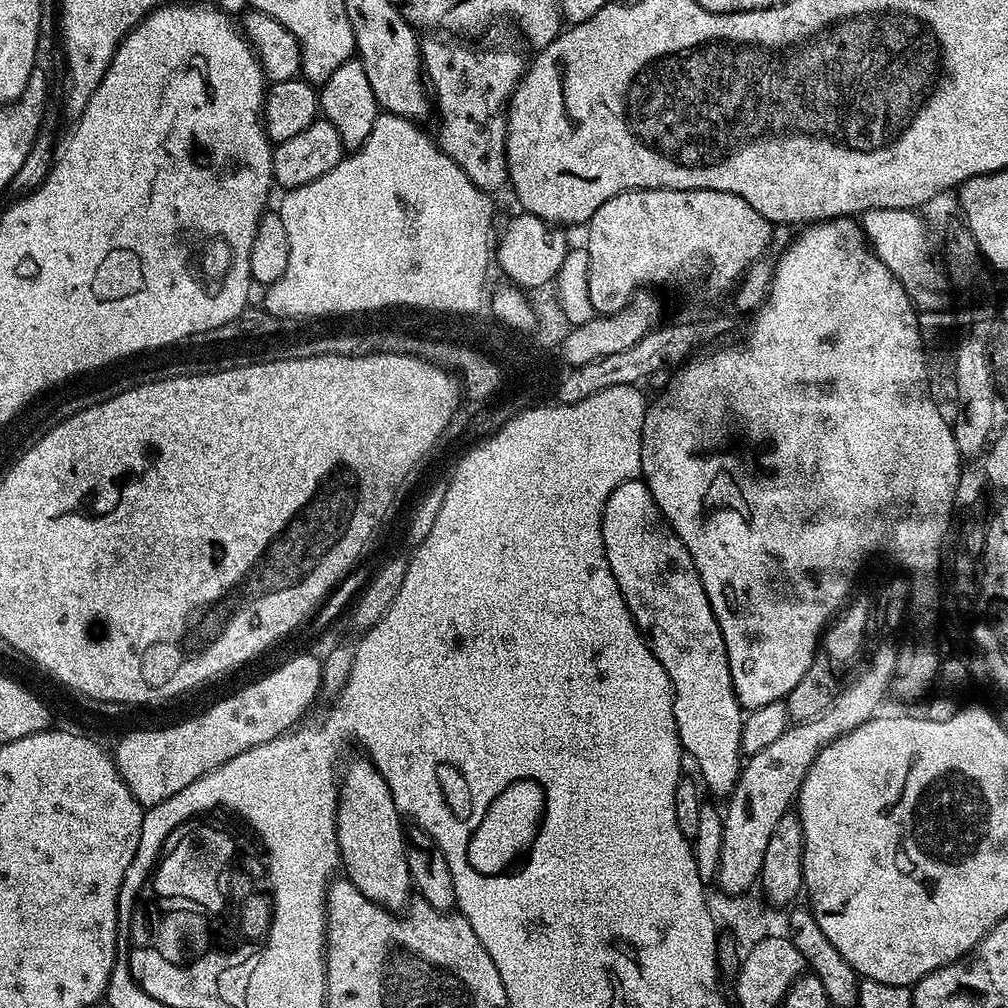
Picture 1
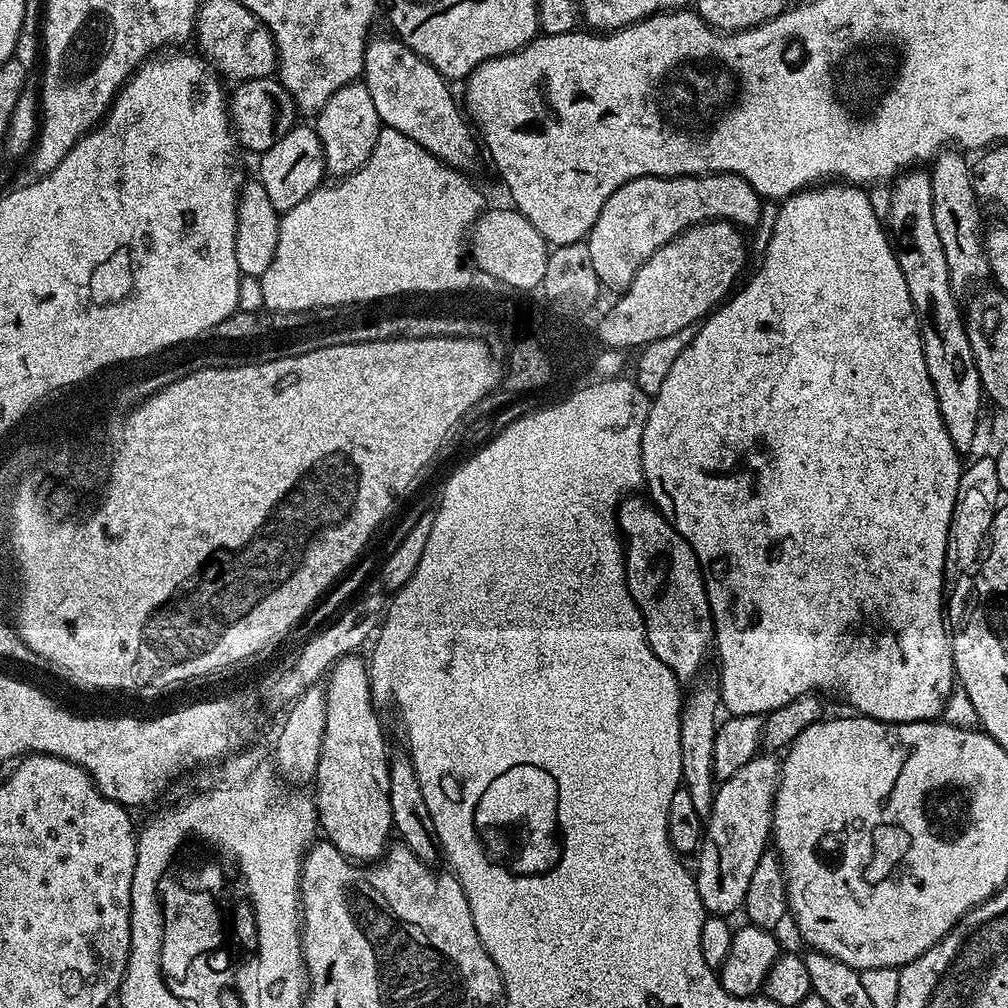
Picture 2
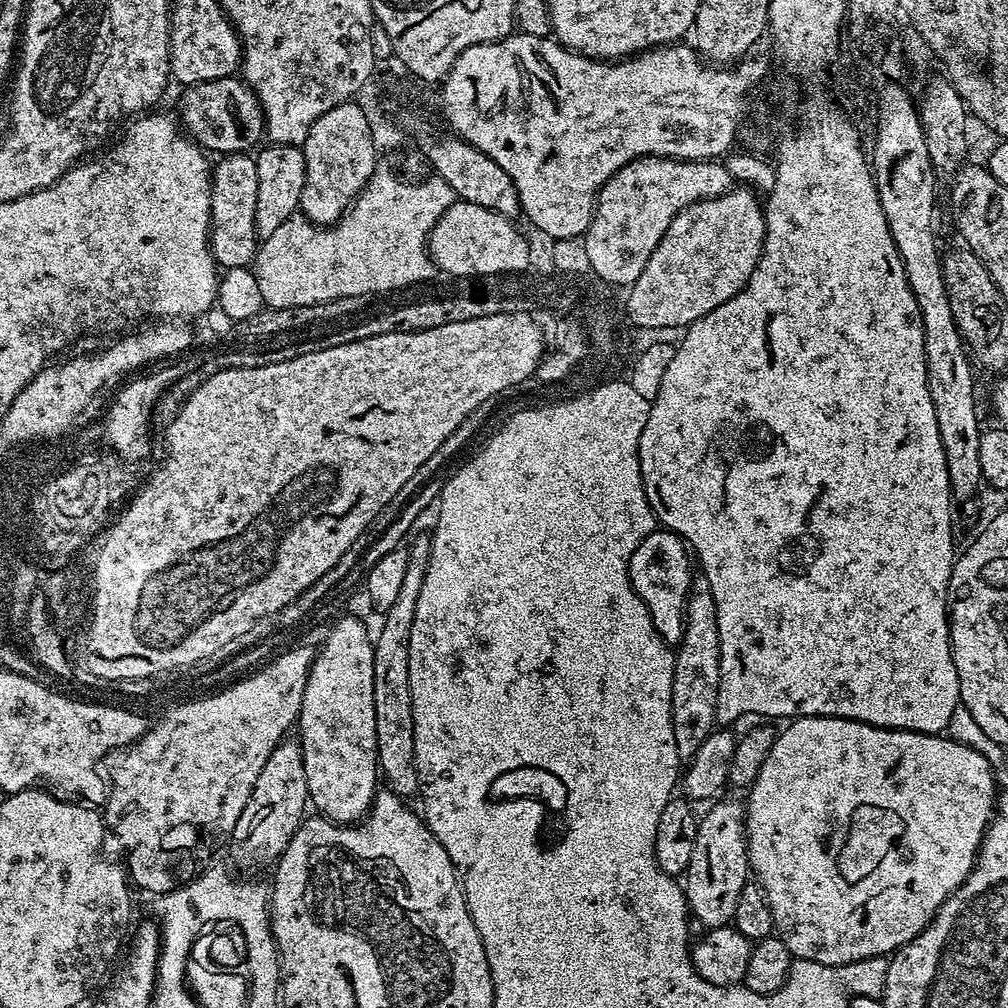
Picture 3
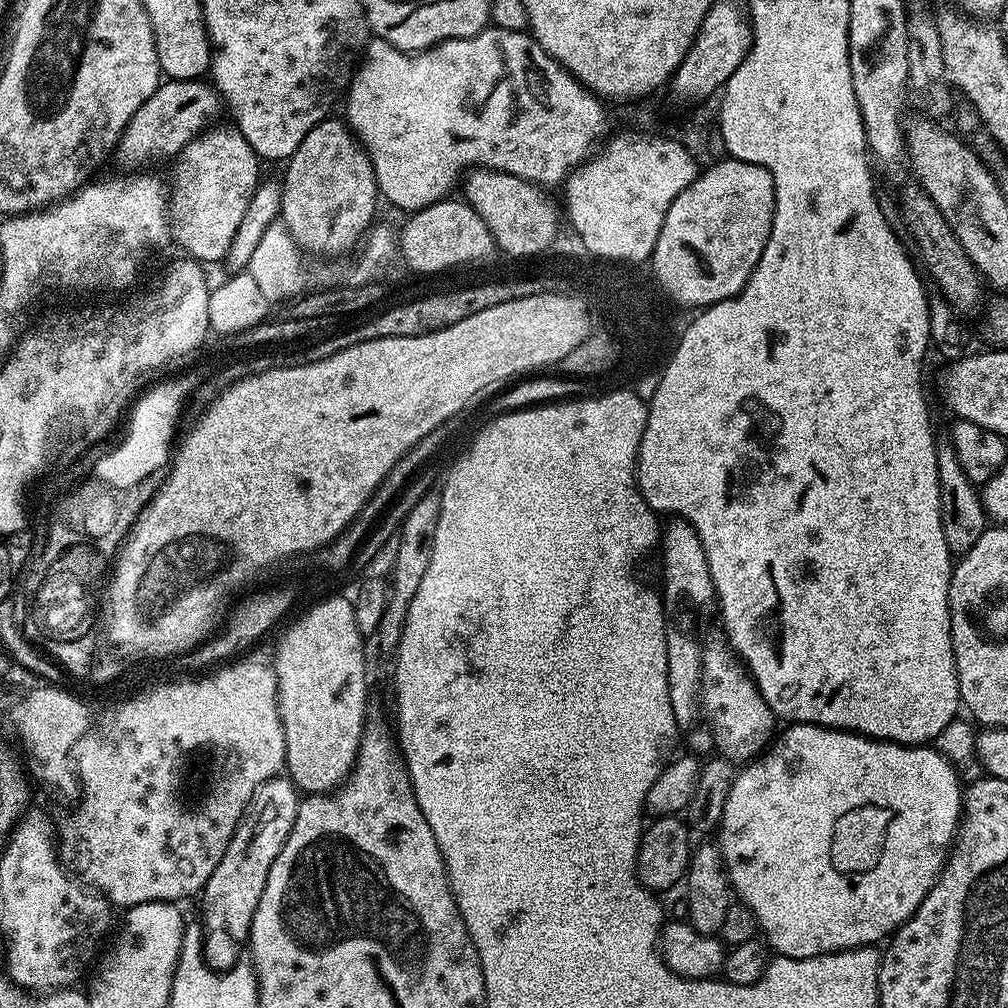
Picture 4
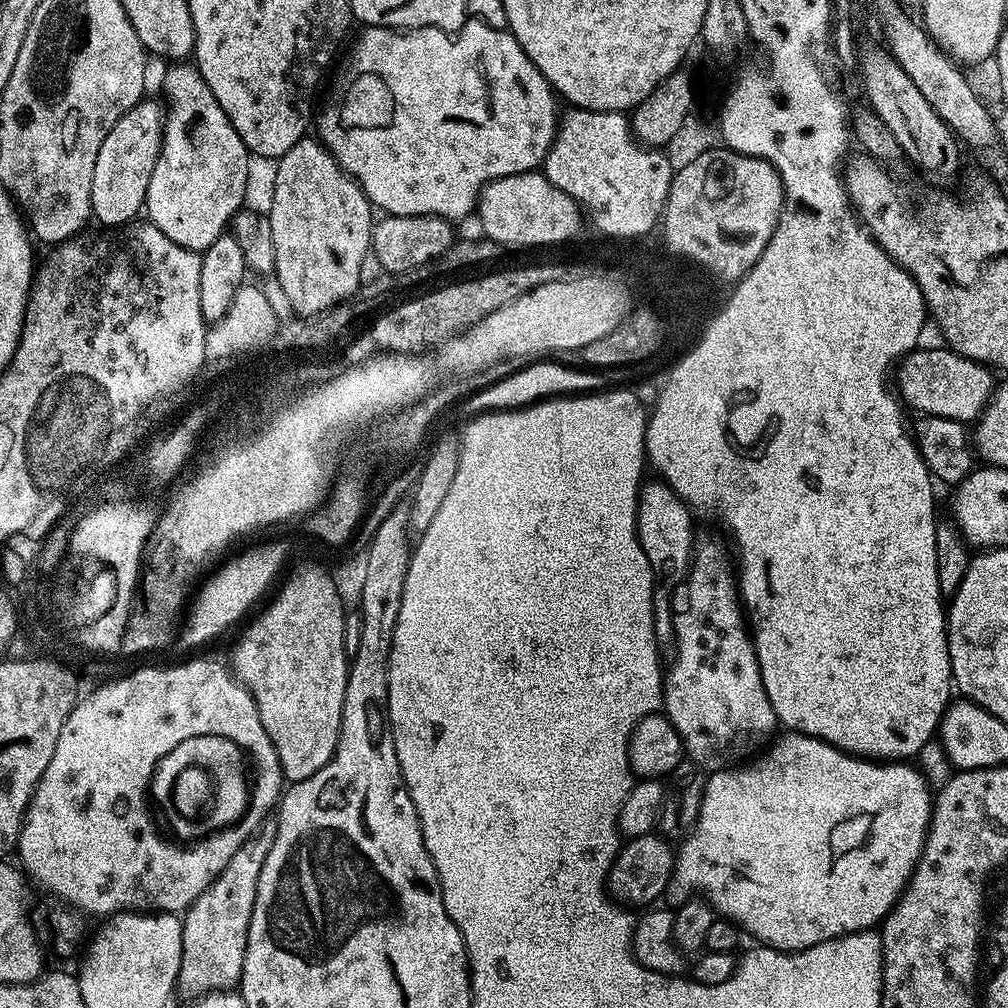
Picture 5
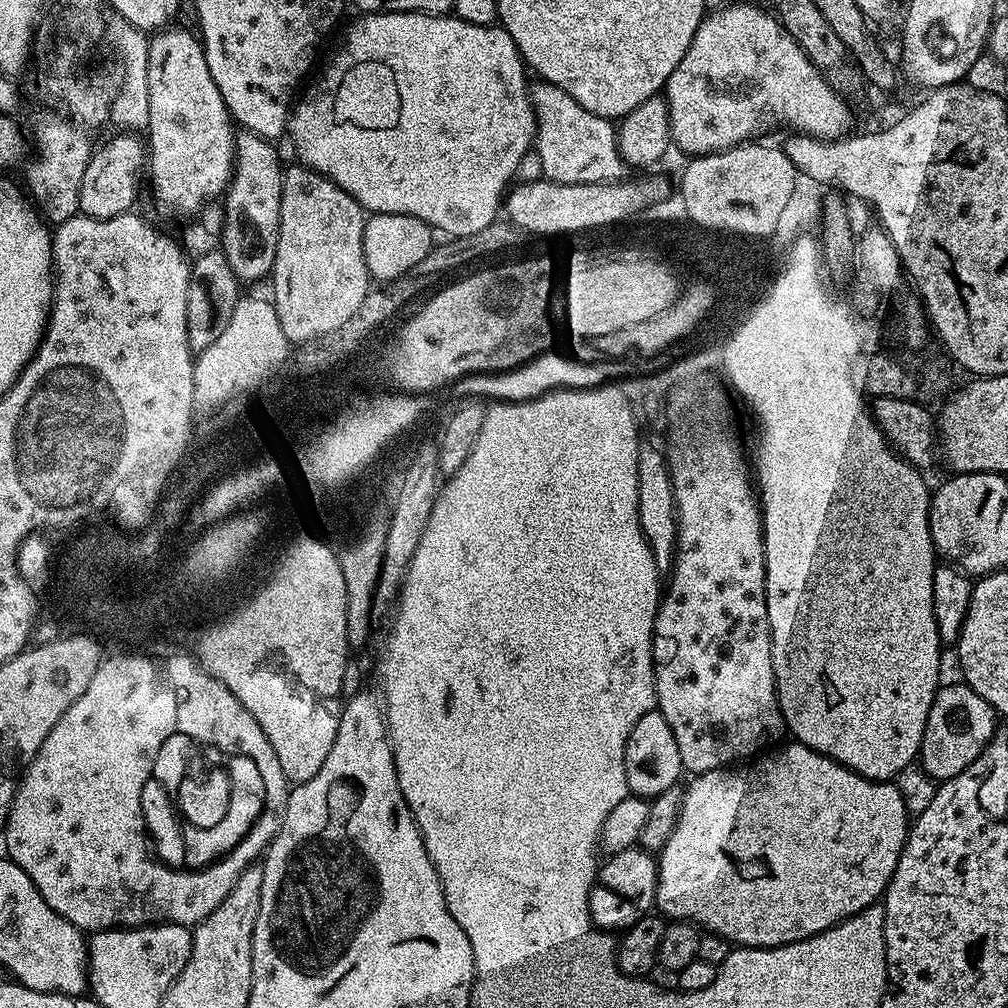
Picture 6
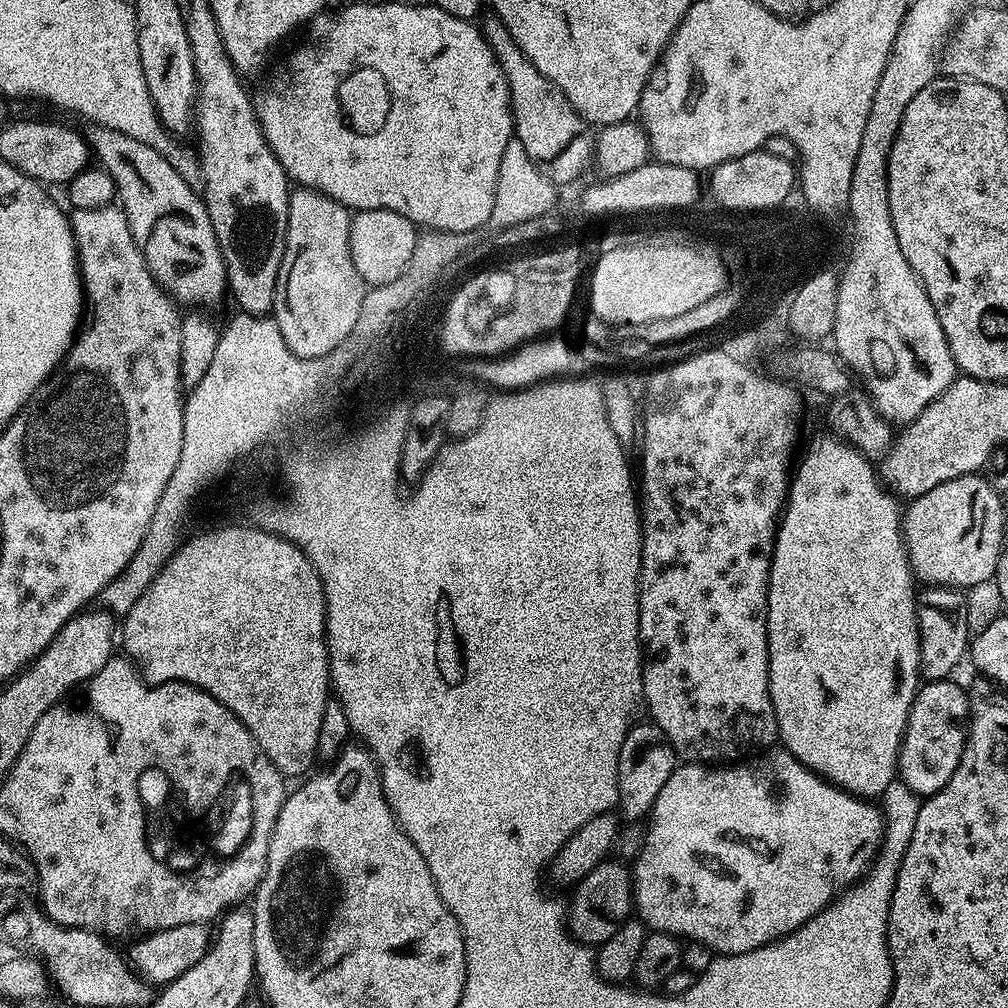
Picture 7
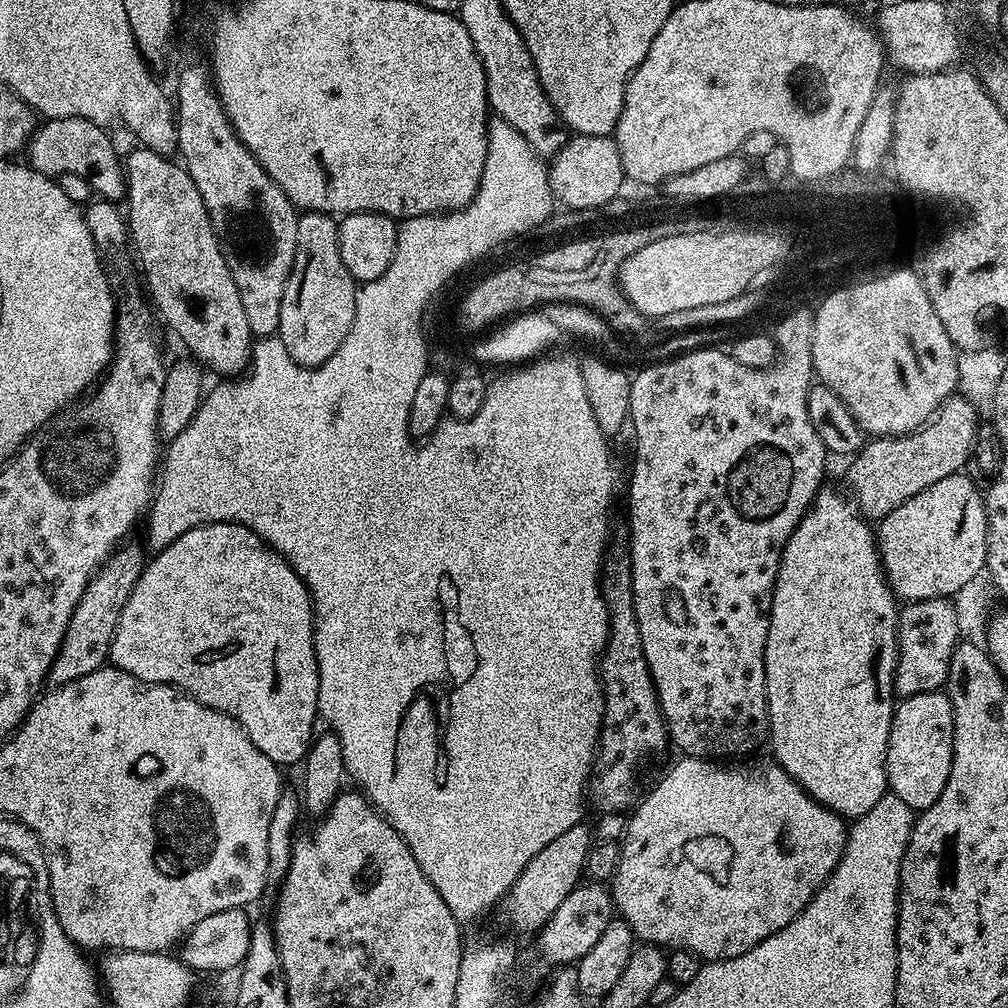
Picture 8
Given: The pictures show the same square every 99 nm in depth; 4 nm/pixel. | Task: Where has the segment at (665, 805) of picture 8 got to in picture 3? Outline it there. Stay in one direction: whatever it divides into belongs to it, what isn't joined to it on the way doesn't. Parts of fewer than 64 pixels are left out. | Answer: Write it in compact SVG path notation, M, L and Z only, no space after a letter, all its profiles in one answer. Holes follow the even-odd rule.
M801 716L793 719L789 724L792 724L789 728L783 729L781 727L779 729L776 741L772 748L770 748L766 760L762 762L757 778L753 781L750 791L747 793L749 796L748 800L746 799L746 835L748 837L748 866L751 875L755 877L760 885L760 889L764 892L764 897L767 898L768 905L770 905L774 914L776 932L780 939L784 941L784 945L790 950L793 958L818 962L822 966L830 966L833 970L840 970L843 969L844 965L858 962L860 959L870 958L871 956L887 957L889 954L899 950L903 944L914 939L933 920L942 904L962 886L962 882L971 874L973 868L976 867L976 853L979 852L980 844L984 840L984 834L988 831L988 825L992 822L998 799L996 776L992 773L995 772L994 765L986 762L986 758L982 758L982 754L978 754L976 748L962 746L959 742L944 734L931 736L930 734L922 734L921 732L903 732L897 728L879 728L878 726L863 724L857 720L843 720L837 716Z

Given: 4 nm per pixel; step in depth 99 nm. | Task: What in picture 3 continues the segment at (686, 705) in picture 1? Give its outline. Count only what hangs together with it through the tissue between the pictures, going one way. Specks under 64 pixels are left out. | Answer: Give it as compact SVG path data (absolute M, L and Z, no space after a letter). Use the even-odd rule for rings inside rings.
M657 530L648 535L630 558L628 577L632 583L632 589L636 591L638 598L642 598L646 610L650 610L650 622L654 622L654 630L658 630L658 634L669 646L679 645L684 633L684 618L688 614L688 593L692 590L694 579L692 564L694 568L694 560L688 545L677 532L667 530Z

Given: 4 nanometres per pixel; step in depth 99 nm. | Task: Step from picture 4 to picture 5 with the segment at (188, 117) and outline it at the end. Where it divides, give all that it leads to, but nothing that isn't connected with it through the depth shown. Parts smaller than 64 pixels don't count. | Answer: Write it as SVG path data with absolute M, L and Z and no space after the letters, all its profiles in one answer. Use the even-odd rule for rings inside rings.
M145 98L135 104L114 126L110 126L110 134L102 141L102 147L98 149L98 159L94 162L94 178L90 181L90 206L95 223L109 224L109 229L116 230L121 226L127 226L141 215L146 198L146 186L150 186L150 174L154 174L154 164L158 162L160 147L164 141L164 117L166 108L159 99Z

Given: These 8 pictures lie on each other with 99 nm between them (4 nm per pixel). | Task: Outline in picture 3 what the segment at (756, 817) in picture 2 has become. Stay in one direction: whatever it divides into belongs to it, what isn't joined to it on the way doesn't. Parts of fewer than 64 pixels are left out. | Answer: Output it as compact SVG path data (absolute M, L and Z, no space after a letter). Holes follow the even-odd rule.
M720 798L711 805L708 813L699 817L694 838L694 854L690 854L690 866L682 877L684 899L688 902L689 913L704 923L705 929L723 928L732 924L734 909L738 907L738 894L742 894L742 886L749 883L748 837L746 835L746 808L736 800Z

